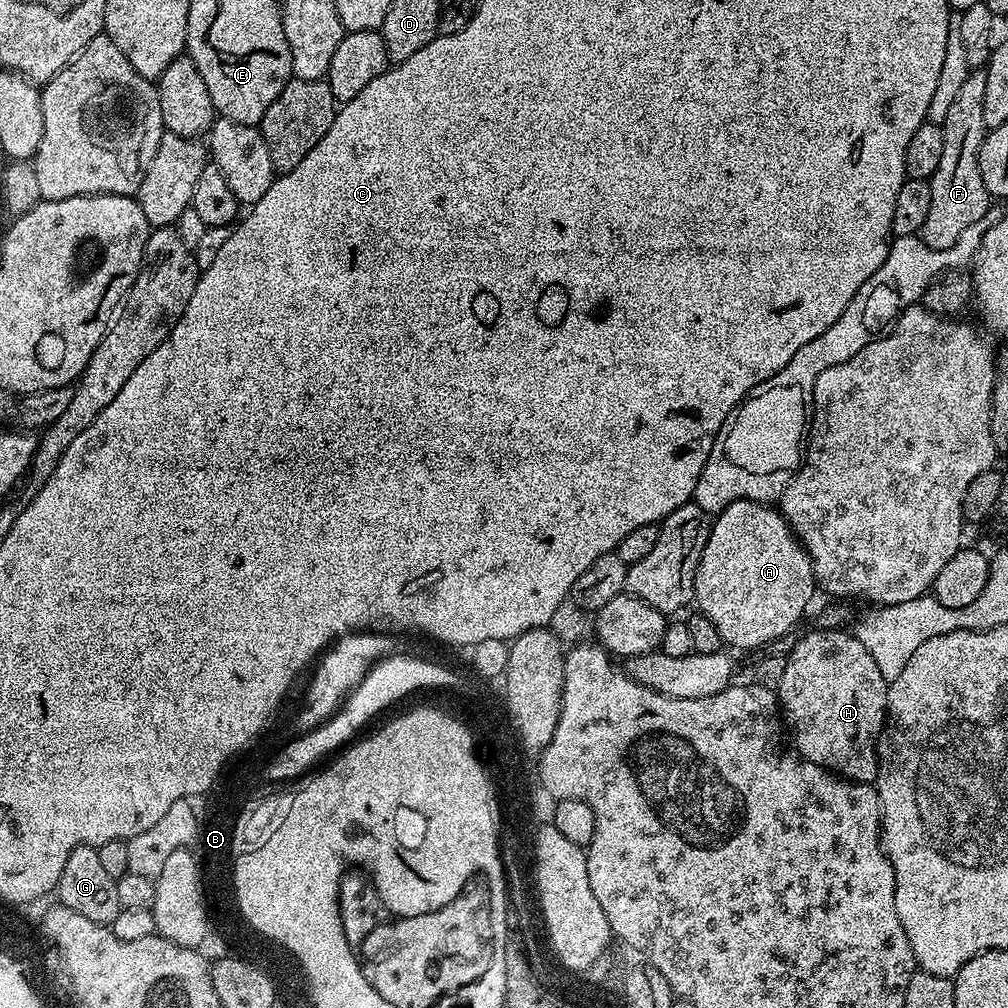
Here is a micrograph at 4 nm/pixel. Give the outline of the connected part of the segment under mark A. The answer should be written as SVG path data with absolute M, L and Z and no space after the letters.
M759 500L730 502L730 506L711 521L708 541L696 571L694 600L697 605L700 603L699 615L714 622L721 641L729 649L763 649L770 642L784 640L787 632L803 618L815 592L818 592L818 585L812 559L788 525L788 519L771 503Z

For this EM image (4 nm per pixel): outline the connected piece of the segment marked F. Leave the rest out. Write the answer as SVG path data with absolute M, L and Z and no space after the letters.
M969 71L966 82L958 89L954 103L946 114L944 141L942 142L942 162L934 170L931 178L930 214L918 233L921 240L931 249L942 250L954 246L962 238L966 226L985 219L989 214L990 197L982 182L980 169L980 147L986 135L984 122L984 103L986 102L986 71Z

